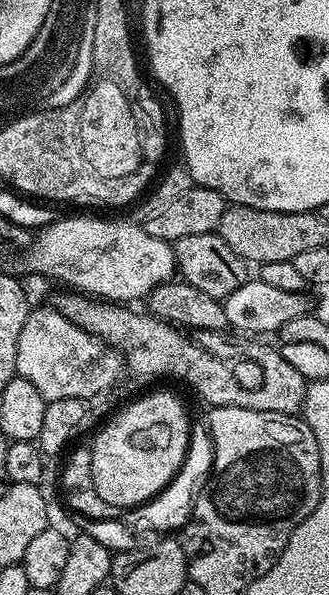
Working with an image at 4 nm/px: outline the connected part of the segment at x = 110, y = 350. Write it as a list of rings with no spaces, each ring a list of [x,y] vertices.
[[[51,308],[29,309],[26,324],[22,324],[22,336],[18,336],[16,373],[30,380],[48,402],[83,398],[91,400],[95,394],[108,390],[122,371],[120,353],[113,346],[107,346],[100,338],[78,328],[62,312]]]

